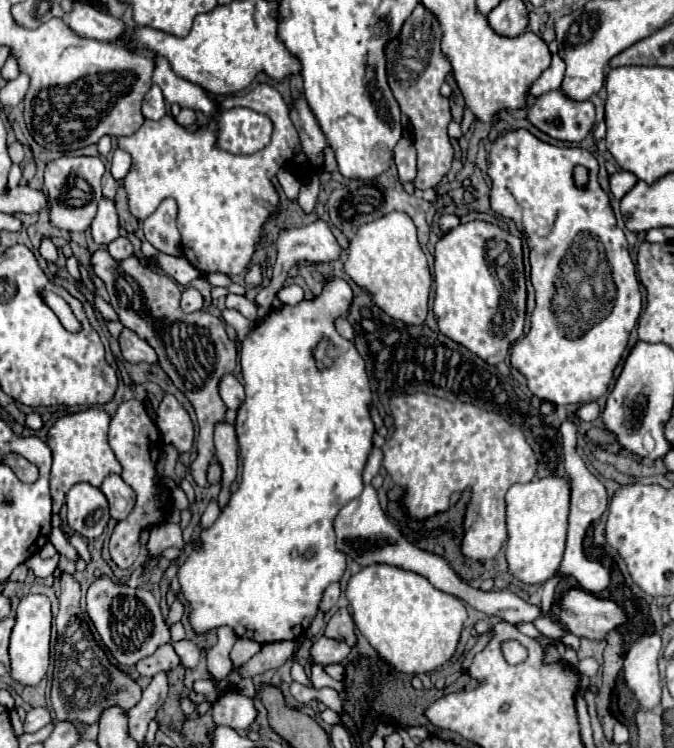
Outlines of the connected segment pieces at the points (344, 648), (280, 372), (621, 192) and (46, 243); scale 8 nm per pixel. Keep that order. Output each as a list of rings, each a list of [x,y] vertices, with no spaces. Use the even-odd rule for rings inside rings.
[[[319,636],[313,646],[311,646],[311,658],[321,664],[321,666],[327,666],[327,664],[335,664],[335,662],[343,662],[351,648],[341,642],[341,640],[331,640],[331,638],[325,638],[325,636]]]
[[[331,276],[331,278],[325,280],[323,292],[317,298],[313,298],[313,300],[301,300],[295,306],[285,304],[283,308],[273,308],[267,316],[263,316],[257,322],[257,326],[243,340],[241,366],[243,366],[243,380],[245,380],[245,402],[239,406],[239,410],[237,410],[237,422],[235,422],[239,450],[241,450],[241,456],[243,456],[243,480],[239,484],[239,490],[231,494],[229,504],[219,514],[219,518],[215,520],[215,524],[209,530],[201,532],[199,540],[203,542],[203,546],[195,548],[187,556],[187,560],[183,562],[183,566],[179,568],[179,584],[181,584],[185,600],[191,604],[191,616],[189,616],[189,620],[191,620],[191,626],[193,626],[195,632],[205,632],[205,630],[219,628],[219,626],[231,626],[239,638],[251,638],[251,640],[255,640],[259,644],[297,638],[297,636],[301,636],[309,628],[311,620],[315,618],[315,614],[319,610],[319,602],[321,602],[323,590],[331,582],[341,580],[341,576],[345,572],[345,554],[335,548],[333,518],[337,516],[337,512],[339,512],[339,508],[343,504],[347,504],[349,500],[353,500],[355,496],[359,496],[361,490],[363,490],[361,472],[363,472],[363,466],[365,466],[367,456],[371,452],[371,438],[373,438],[373,432],[375,432],[375,426],[373,426],[373,420],[371,420],[371,388],[369,388],[365,360],[359,356],[355,344],[349,342],[349,340],[345,340],[345,338],[341,338],[337,334],[337,330],[335,330],[335,320],[349,316],[351,302],[353,302],[353,290],[351,290],[351,286],[343,278]],[[321,338],[329,338],[329,340],[335,340],[335,344],[339,344],[339,352],[343,352],[343,356],[339,356],[337,368],[319,370],[315,366],[311,350],[315,348],[315,344]]]
[[[625,170],[615,172],[615,174],[609,176],[609,188],[611,188],[611,194],[613,194],[615,198],[623,198],[623,196],[635,186],[635,182],[637,182],[635,174],[625,172]]]
[[[43,238],[43,240],[41,240],[39,254],[41,254],[47,262],[55,262],[55,260],[57,260],[57,248],[55,248],[55,244],[53,244],[49,238]]]

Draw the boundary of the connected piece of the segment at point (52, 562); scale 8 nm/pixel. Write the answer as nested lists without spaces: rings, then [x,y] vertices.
[[[31,556],[25,564],[35,572],[35,576],[39,576],[39,578],[47,578],[47,576],[51,576],[53,570],[57,568],[57,556],[49,558],[49,560],[41,560],[39,556]]]

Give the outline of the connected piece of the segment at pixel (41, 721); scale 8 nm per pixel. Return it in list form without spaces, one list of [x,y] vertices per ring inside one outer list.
[[[31,708],[27,712],[27,718],[23,722],[23,730],[25,732],[37,732],[39,728],[47,726],[51,722],[51,714],[47,708]]]

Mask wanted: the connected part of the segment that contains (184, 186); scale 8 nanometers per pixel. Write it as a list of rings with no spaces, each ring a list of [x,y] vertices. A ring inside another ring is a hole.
[[[257,84],[247,94],[227,96],[221,102],[221,110],[237,106],[251,108],[271,118],[275,130],[267,150],[253,156],[229,154],[217,146],[215,120],[203,128],[187,130],[169,114],[157,122],[145,120],[135,136],[119,138],[119,148],[127,150],[133,158],[133,170],[129,170],[123,180],[131,214],[143,222],[165,198],[175,198],[179,204],[177,224],[183,254],[203,274],[223,272],[227,276],[237,276],[249,270],[253,252],[261,240],[263,224],[279,204],[279,194],[271,178],[301,150],[289,110],[273,86]],[[191,252],[195,258],[191,258]]]

